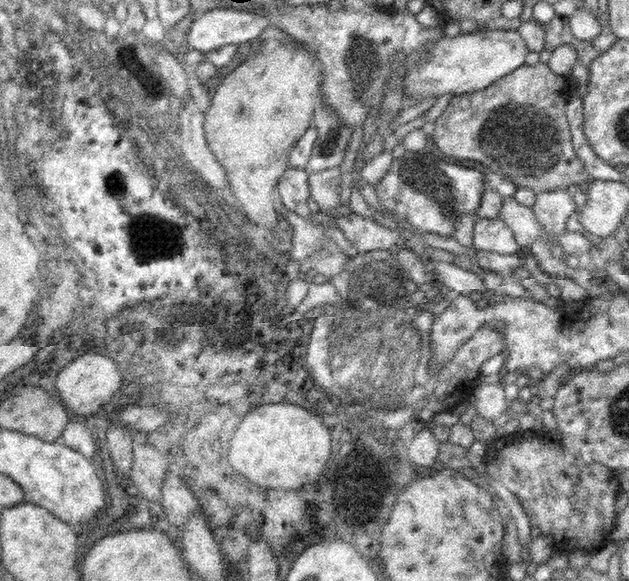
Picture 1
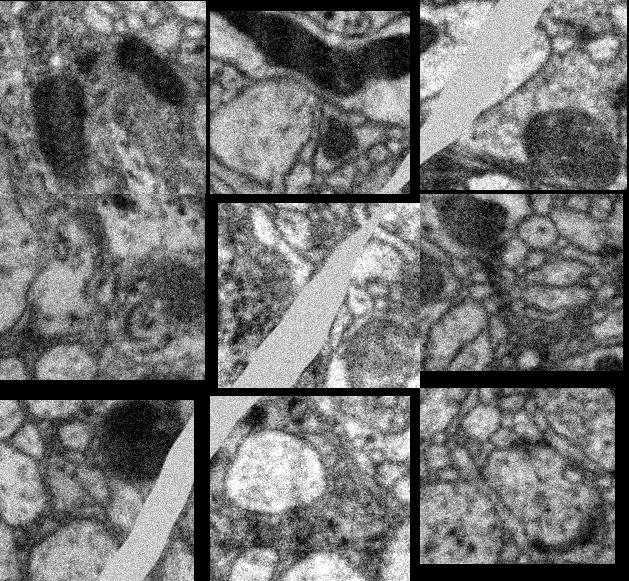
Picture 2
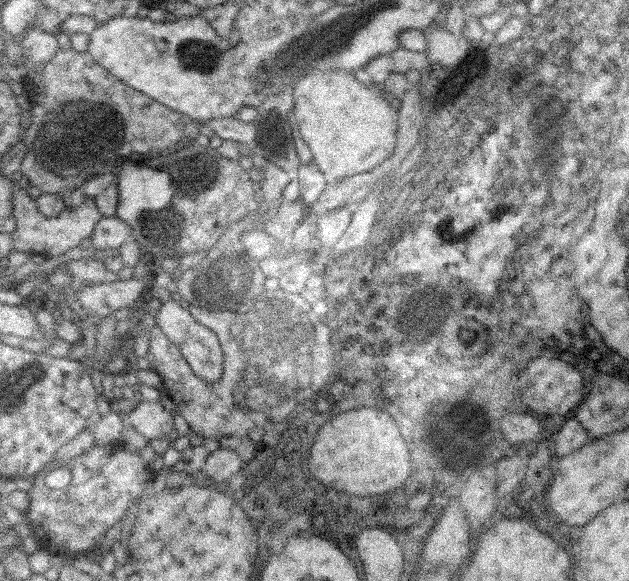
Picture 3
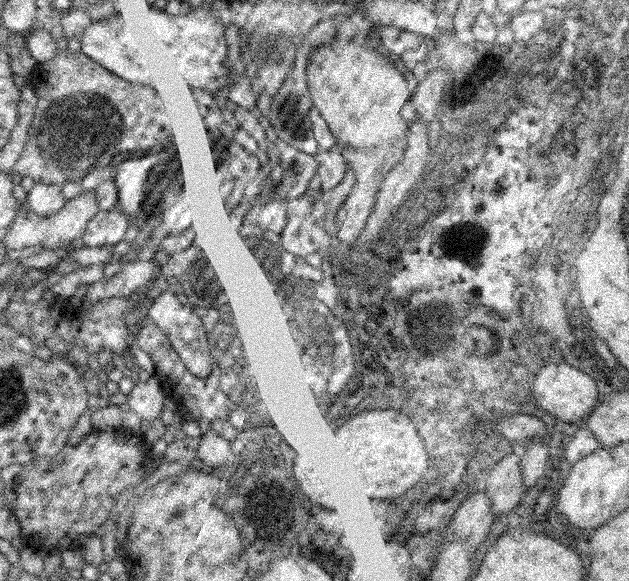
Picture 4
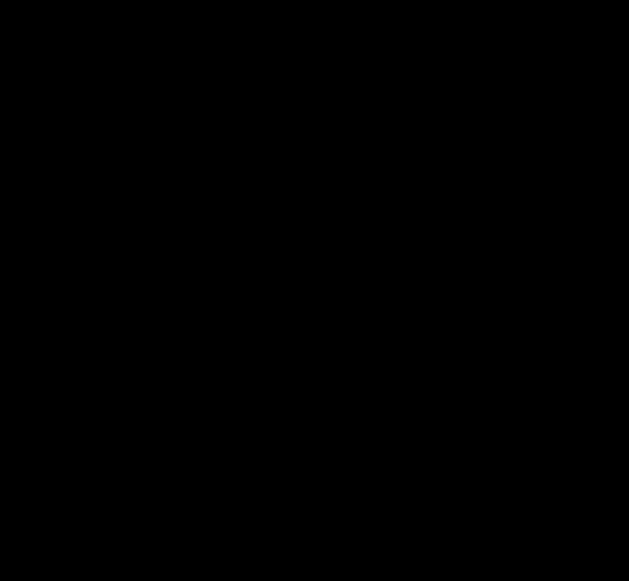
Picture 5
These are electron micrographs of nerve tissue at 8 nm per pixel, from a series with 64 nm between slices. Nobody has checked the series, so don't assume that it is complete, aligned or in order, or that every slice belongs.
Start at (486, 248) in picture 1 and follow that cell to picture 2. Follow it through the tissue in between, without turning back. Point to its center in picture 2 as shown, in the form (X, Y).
(539, 232)

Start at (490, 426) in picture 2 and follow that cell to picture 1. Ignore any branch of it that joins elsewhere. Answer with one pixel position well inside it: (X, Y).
(491, 402)

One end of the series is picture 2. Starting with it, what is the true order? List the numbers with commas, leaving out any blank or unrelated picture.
2, 3, 4, 1

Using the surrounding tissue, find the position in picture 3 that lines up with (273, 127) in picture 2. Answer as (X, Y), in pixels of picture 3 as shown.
(331, 126)

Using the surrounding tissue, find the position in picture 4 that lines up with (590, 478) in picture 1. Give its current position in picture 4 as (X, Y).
(44, 475)

